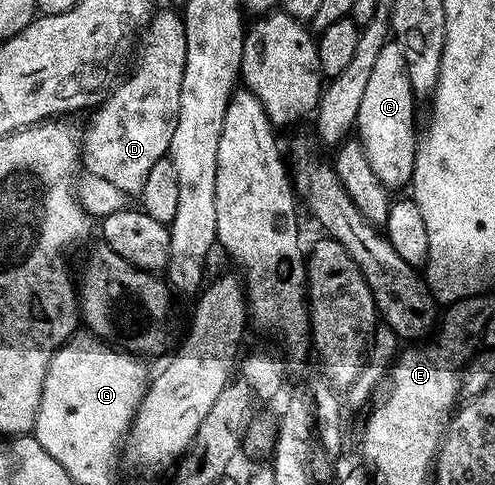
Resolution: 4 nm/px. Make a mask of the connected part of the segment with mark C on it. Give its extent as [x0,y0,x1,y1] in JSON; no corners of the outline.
[354,41,417,189]

